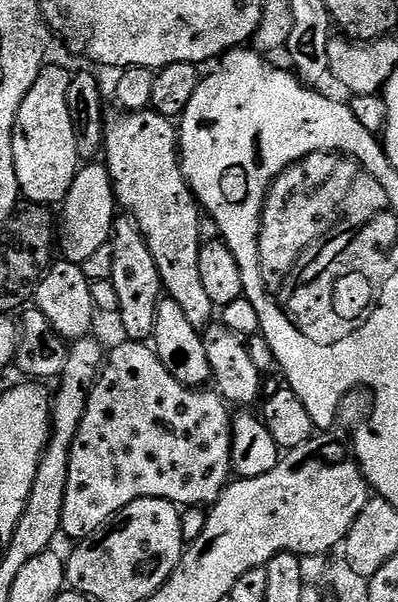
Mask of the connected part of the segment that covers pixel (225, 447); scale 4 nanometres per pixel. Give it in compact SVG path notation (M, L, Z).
M133 341L123 342L116 350L107 354L104 368L96 379L91 393L88 394L86 403L86 415L82 417L82 423L78 427L77 437L73 441L72 451L69 453L69 477L66 479L65 502L62 504L61 530L63 536L72 537L73 542L84 541L94 531L98 531L118 511L122 511L130 503L134 503L143 497L161 497L171 501L177 507L211 507L221 493L225 485L229 484L232 473L232 417L229 406L223 397L215 391L205 391L203 388L190 389L187 385L178 383L170 371L160 362L155 348L151 344Z

